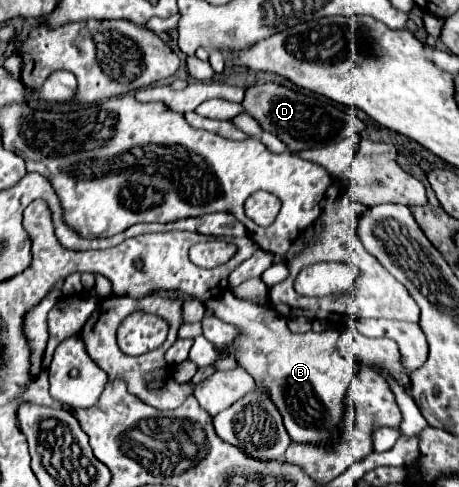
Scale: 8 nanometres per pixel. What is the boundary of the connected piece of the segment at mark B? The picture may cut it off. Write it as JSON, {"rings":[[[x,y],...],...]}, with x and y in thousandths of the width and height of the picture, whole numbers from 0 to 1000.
{"rings":[[[499,595],[473,612],[442,616],[442,628],[464,649],[508,665],[521,678],[521,690],[512,690],[503,706],[473,715],[436,688],[423,696],[412,739],[429,752],[455,752],[499,731],[512,735],[512,743],[534,756],[569,797],[590,805],[590,821],[599,821],[638,908],[712,920],[734,916],[743,903],[743,871],[756,850],[756,797],[782,764],[782,739],[773,739],[773,731],[743,735],[734,727],[734,678],[717,674],[704,682],[634,686],[625,678],[625,657],[612,645],[534,616],[525,620]]]}

